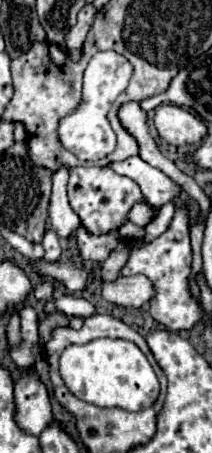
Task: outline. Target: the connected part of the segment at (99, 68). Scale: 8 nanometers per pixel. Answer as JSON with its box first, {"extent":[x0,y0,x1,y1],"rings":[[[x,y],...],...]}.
{"extent":[58,52,132,160],"rings":[[[100,52],[94,54],[86,72],[84,72],[84,90],[82,90],[82,102],[64,116],[58,124],[58,140],[60,144],[70,150],[78,160],[102,160],[112,153],[116,146],[116,135],[107,119],[108,110],[112,102],[126,90],[128,80],[132,74],[132,66],[128,66],[126,58],[120,58],[116,52]]]}

